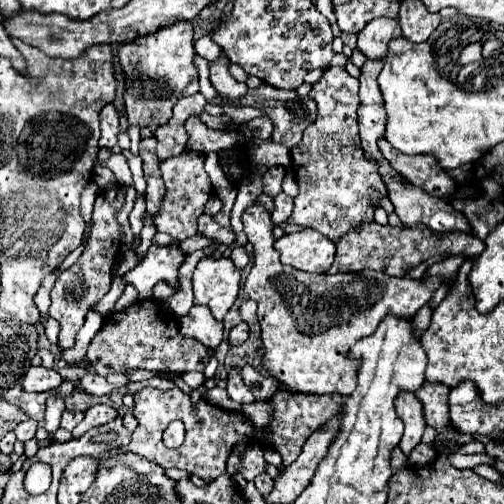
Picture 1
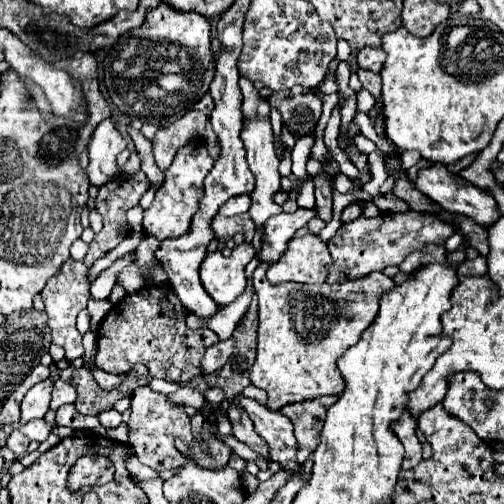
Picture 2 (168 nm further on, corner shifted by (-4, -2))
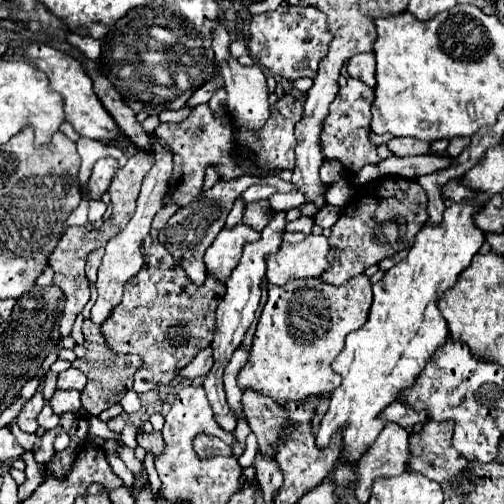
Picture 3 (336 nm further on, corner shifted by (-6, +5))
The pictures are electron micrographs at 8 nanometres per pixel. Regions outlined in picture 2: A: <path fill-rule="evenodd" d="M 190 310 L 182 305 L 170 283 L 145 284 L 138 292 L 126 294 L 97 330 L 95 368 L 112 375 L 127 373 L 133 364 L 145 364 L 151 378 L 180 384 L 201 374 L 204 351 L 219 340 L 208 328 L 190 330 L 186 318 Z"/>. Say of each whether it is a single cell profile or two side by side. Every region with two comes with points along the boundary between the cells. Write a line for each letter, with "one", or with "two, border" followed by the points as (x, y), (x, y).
A: one

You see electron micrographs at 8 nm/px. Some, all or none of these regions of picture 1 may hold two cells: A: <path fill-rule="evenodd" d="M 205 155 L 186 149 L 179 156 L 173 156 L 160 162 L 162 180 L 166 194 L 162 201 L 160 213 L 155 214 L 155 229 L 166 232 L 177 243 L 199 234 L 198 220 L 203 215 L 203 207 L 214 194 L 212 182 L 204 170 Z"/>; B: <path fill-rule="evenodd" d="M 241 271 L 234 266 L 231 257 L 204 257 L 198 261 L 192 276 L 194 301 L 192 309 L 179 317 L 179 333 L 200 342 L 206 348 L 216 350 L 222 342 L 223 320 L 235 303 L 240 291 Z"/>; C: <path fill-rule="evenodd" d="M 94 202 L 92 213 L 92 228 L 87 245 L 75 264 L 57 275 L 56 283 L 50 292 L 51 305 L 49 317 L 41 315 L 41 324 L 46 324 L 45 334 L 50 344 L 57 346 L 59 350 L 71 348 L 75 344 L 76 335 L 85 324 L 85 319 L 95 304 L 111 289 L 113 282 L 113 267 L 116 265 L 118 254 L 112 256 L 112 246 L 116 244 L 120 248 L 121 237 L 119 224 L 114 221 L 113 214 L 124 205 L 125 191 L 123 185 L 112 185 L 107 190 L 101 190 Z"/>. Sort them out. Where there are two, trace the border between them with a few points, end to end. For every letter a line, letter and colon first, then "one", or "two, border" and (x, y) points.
A: one
B: two, border (193, 305), (204, 305), (216, 320), (222, 322)
C: two, border (49, 317), (52, 317), (60, 327), (57, 346)

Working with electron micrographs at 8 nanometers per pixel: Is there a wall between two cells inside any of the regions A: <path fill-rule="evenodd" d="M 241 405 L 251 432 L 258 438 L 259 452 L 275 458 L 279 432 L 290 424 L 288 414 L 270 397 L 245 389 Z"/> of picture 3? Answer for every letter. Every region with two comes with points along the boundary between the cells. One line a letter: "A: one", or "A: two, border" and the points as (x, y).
A: one

